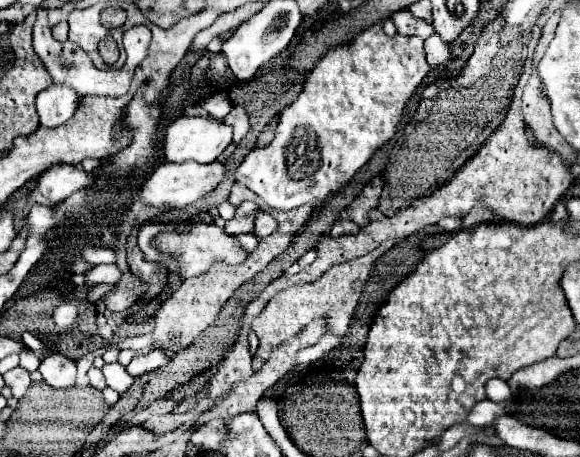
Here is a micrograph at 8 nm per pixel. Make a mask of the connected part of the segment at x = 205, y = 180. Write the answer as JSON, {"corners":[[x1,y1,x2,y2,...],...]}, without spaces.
{"corners":[[181,162,181,164,161,164,157,170,145,180,139,192,139,200,147,206,167,206,167,208,185,208,211,192,223,180,223,164,197,164,197,162]]}

